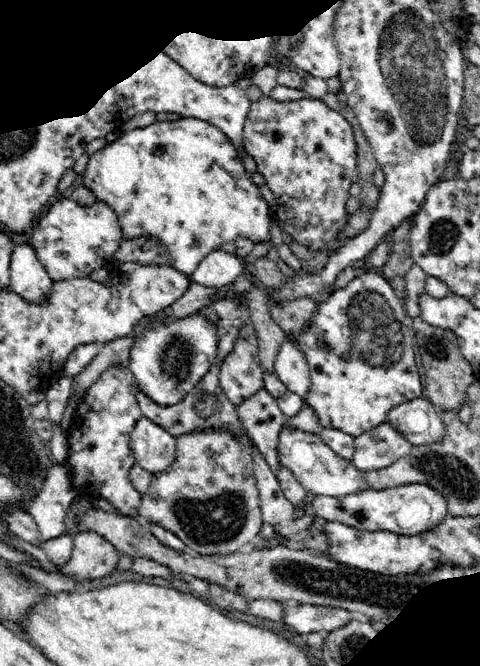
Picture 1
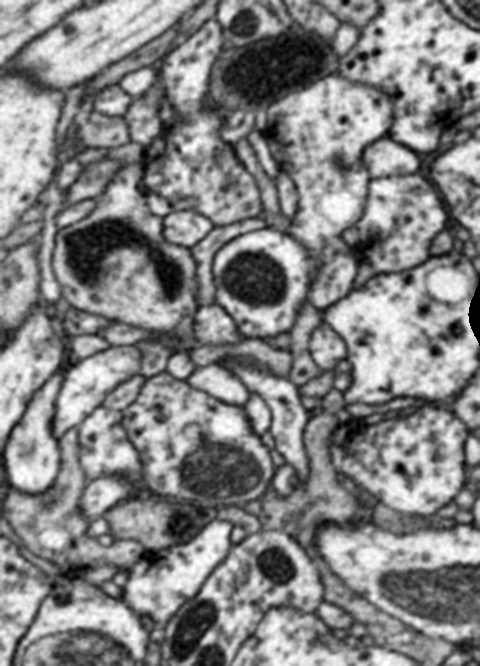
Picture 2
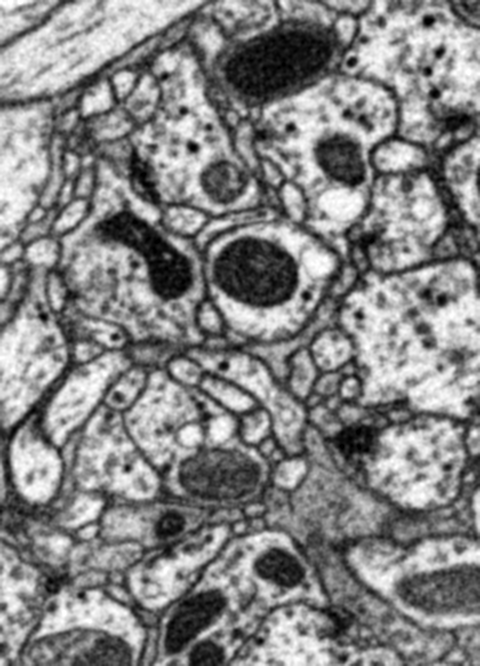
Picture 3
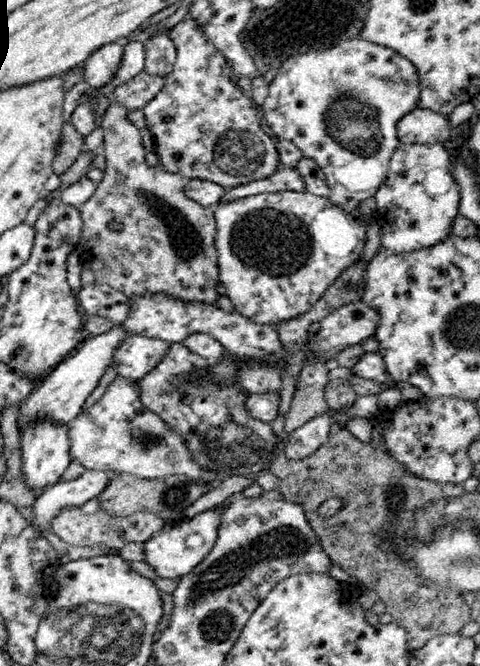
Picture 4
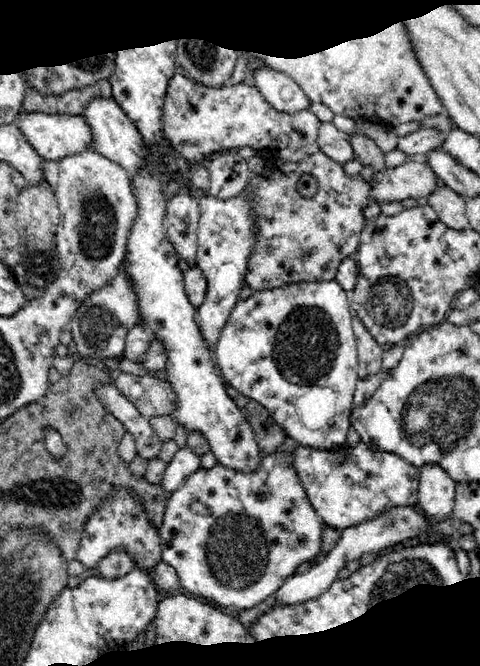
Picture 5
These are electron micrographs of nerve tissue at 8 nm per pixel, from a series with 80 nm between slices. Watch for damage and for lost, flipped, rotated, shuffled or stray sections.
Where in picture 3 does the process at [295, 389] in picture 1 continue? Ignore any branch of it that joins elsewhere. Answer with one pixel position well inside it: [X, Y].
[234, 400]

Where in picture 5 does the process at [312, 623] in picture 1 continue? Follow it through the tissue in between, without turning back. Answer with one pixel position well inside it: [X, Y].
[281, 93]

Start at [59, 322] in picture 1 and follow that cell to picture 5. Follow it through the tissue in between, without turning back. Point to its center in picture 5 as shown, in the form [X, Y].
[448, 403]

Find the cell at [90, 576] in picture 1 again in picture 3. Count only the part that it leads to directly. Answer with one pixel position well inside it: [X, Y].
[115, 125]

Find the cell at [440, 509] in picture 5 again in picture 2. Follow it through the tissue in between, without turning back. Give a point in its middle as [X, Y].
[383, 159]

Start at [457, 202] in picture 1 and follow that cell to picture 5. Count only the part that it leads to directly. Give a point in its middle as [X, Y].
[4, 360]

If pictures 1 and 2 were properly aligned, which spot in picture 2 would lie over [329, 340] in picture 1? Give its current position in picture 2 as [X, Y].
[226, 421]

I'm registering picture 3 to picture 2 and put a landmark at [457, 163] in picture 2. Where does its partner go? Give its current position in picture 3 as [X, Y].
[457, 161]

